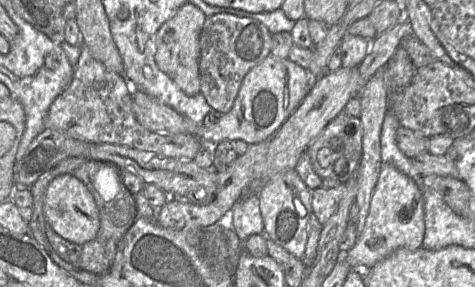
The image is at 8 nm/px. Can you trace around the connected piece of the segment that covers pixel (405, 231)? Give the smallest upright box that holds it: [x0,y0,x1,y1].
[343,163,425,270]

